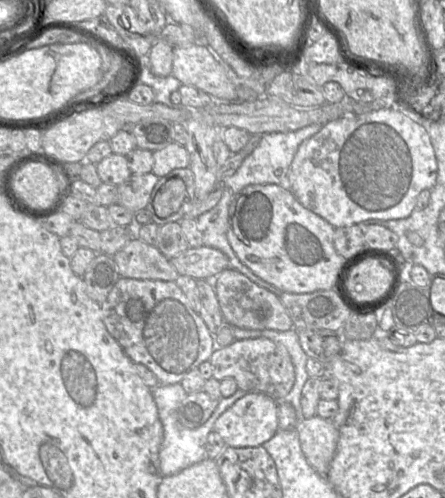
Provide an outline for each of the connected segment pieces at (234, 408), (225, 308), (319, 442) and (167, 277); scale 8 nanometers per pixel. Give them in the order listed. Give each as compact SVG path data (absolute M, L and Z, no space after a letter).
M248 392L225 410L215 421L213 430L218 433L226 446L258 447L270 440L278 431L278 401L259 392Z
M228 268L213 279L213 286L224 318L224 324L248 330L288 331L293 321L280 298L252 282L241 272Z
M317 415L297 422L301 449L309 465L326 477L335 455L339 433L332 420Z
M133 237L113 255L121 277L139 280L176 281L179 273L160 250Z

